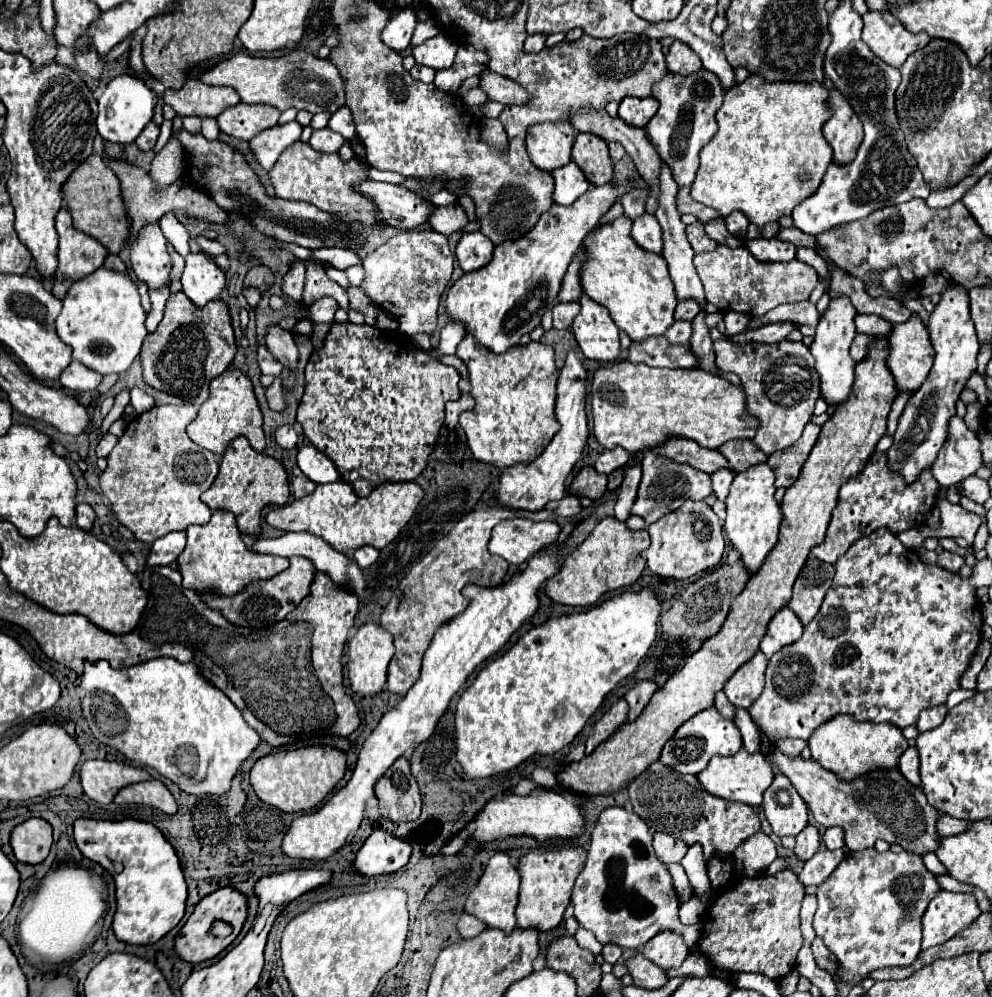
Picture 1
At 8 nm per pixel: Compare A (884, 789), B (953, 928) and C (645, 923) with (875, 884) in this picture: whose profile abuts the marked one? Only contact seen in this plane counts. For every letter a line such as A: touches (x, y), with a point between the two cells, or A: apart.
A: touches (861, 849)
B: touches (923, 915)
C: apart

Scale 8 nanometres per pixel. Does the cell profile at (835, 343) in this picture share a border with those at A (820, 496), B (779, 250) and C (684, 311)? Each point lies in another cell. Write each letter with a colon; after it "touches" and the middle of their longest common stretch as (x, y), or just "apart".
A: touches (852, 387)
B: apart
C: apart

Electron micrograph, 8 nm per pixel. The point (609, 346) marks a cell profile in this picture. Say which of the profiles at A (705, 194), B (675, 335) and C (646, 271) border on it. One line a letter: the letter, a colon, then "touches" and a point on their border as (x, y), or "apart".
A: apart
B: apart
C: touches (603, 307)

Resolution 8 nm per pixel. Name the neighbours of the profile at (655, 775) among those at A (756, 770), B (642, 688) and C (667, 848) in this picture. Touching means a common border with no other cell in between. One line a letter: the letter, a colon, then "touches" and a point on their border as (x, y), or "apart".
A: touches (720, 796)
B: apart
C: touches (672, 836)

